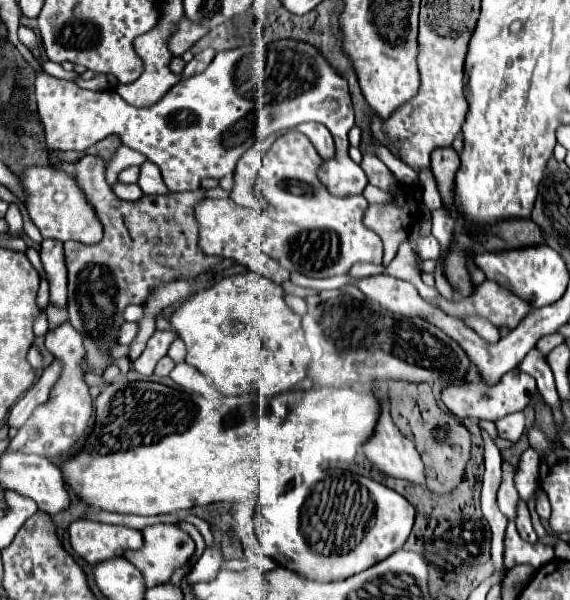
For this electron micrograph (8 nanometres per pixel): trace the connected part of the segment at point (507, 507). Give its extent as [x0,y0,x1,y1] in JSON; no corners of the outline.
[498,463,518,521]

